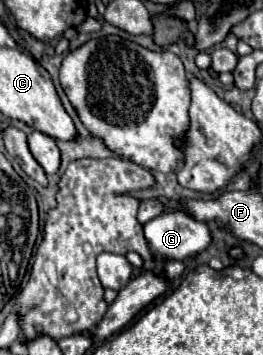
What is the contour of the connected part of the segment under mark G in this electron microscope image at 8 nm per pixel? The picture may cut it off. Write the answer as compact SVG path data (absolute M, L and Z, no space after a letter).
M164 214L156 216L144 224L144 238L156 262L196 256L212 242L208 226L204 222L188 222L184 214L168 214L168 218Z

